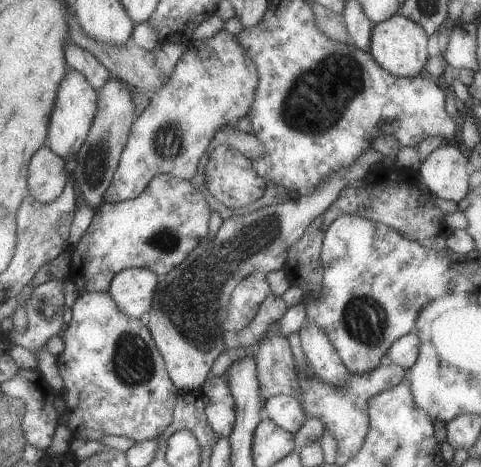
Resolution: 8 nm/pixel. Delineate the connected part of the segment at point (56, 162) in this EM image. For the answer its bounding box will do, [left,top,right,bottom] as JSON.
[29,145,69,202]

